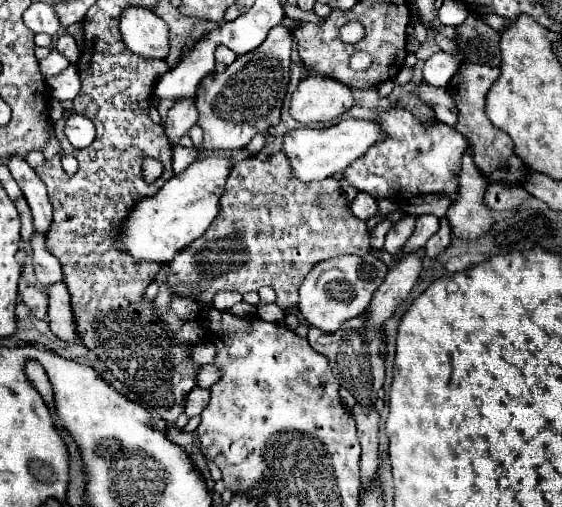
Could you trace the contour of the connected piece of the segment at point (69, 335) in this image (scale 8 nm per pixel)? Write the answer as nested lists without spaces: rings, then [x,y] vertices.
[[[55,283],[53,287],[49,287],[47,291],[49,297],[49,325],[51,325],[51,333],[55,337],[59,337],[65,343],[81,343],[81,337],[77,333],[77,323],[73,317],[73,307],[69,301],[69,291],[65,287],[65,283]]]

